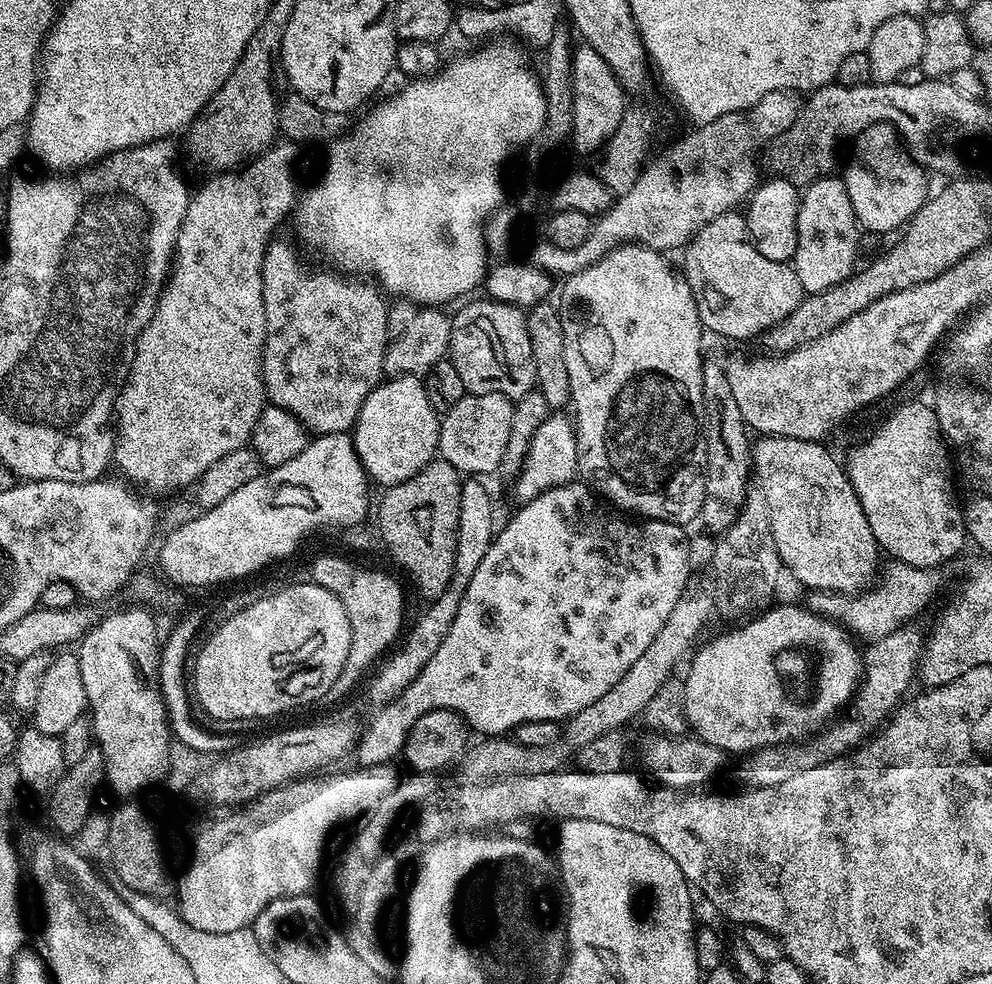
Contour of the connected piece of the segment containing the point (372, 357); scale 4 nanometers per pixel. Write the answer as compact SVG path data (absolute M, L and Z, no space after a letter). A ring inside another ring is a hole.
M273 239L264 252L264 391L271 403L293 412L306 428L316 434L347 433L355 429L362 402L366 402L385 375L384 349L390 343L387 332L390 304L388 300L384 301L385 293L379 283L356 274L336 272L319 272L311 268L300 257L299 250L284 240Z

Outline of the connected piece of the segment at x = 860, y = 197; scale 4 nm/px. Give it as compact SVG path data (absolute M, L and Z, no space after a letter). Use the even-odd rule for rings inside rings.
M872 124L851 141L852 157L842 171L846 194L850 194L850 206L854 206L857 225L872 234L895 233L903 229L912 215L930 195L924 181L925 169L912 158L912 153L902 143L891 124Z

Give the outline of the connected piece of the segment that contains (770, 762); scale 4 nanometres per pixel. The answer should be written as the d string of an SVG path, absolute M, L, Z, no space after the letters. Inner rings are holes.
M916 626L896 628L890 634L871 641L863 649L864 677L850 701L852 716L829 723L823 731L813 735L807 742L773 744L770 748L758 748L755 752L747 753L740 764L740 780L744 783L741 785L748 788L778 786L778 782L787 782L789 778L794 778L794 774L802 774L802 770L810 770L827 760L835 760L837 756L851 752L869 739L895 713L901 701L909 695L908 687L912 680L914 684L917 679L920 654L924 650L926 636L923 631L920 633L912 627Z

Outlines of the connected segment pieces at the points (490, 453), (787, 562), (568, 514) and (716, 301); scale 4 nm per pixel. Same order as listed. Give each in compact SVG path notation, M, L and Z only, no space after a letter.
M474 392L463 396L455 406L443 413L440 421L439 459L450 462L450 466L454 466L461 474L495 473L502 462L502 454L506 454L506 442L510 442L512 406L513 401L500 392Z
M760 436L759 439L757 439L757 441L755 441L755 444L754 444L754 447L752 450L752 464L754 467L754 476L757 481L760 479L760 481L758 481L758 487L762 491L765 492L767 505L770 506L771 529L773 530L774 543L777 547L778 554L780 555L783 567L785 569L787 569L788 572L789 572L789 570L792 571L793 578L796 579L798 583L805 584L805 586L808 587L808 590L815 590L818 592L826 592L829 594L843 594L845 597L854 596L854 595L857 595L857 594L865 591L865 589L867 589L869 587L869 585L871 585L873 583L874 577L877 575L876 559L878 559L879 556L882 556L882 552L876 543L876 539L874 538L874 534L870 530L870 522L866 522L866 510L862 510L862 502L858 502L858 494L854 494L854 486L852 485L852 483L850 483L848 481L848 474L847 474L845 465L843 463L841 463L841 461L839 464L839 462L836 461L835 458L832 457L831 454L828 453L827 450L823 448L823 446L822 446L823 443L817 442L815 440L803 440L802 438L786 438L785 436Z
M580 483L554 486L538 494L538 498L523 501L519 505L520 509L509 518L508 525L505 528L503 525L493 535L490 550L486 550L486 558L482 558L478 570L474 570L474 578L470 578L470 586L466 586L464 597L458 606L458 614L454 618L454 626L450 626L450 634L446 634L442 646L438 646L434 658L426 662L418 678L414 678L414 682L410 682L410 686L406 686L406 690L402 690L389 704L383 705L377 711L380 713L369 722L364 736L362 732L354 748L357 765L369 768L375 764L391 761L393 759L391 756L399 757L412 727L418 722L418 718L422 718L422 714L430 710L445 708L451 712L459 712L469 729L476 731L477 728L478 731L484 732L480 734L488 738L503 737L515 730L522 722L567 721L569 716L577 716L582 710L586 710L590 702L598 702L598 698L602 698L602 694L606 694L606 690L610 690L610 686L614 686L614 682L618 682L618 678L622 678L622 674L626 674L626 670L630 670L630 666L634 666L634 662L642 658L646 646L650 646L658 630L666 626L666 618L670 618L670 610L678 606L678 602L685 596L686 589L689 587L687 586L688 536L684 533L687 531L681 525L672 524L668 520L629 518L613 510L607 503L601 502L597 493L587 483L584 483L585 485Z
M739 211L723 212L699 228L682 255L682 275L694 294L701 325L728 340L759 337L794 314L804 301L804 287L791 263L774 262L766 254L758 254L748 232L748 221Z

